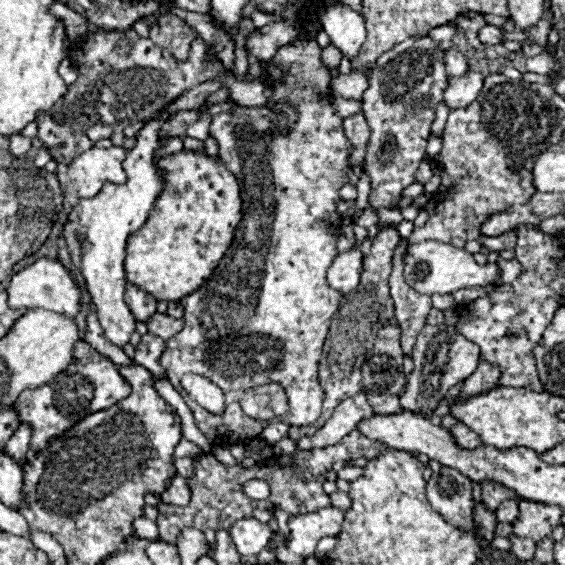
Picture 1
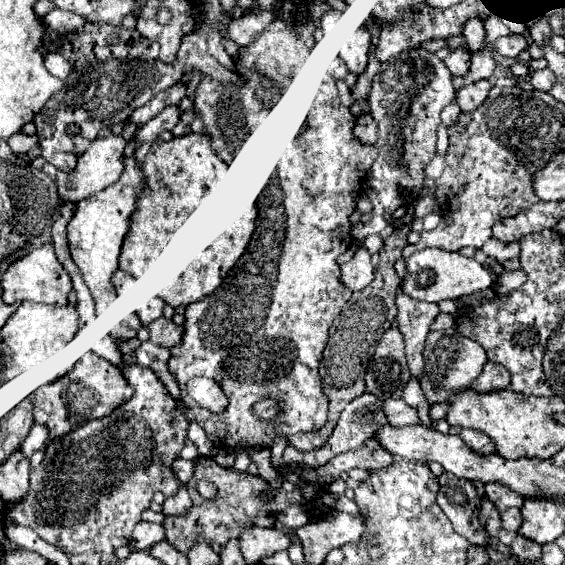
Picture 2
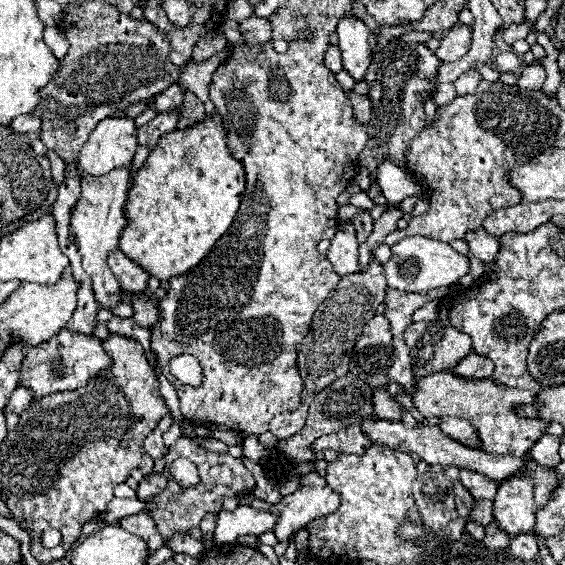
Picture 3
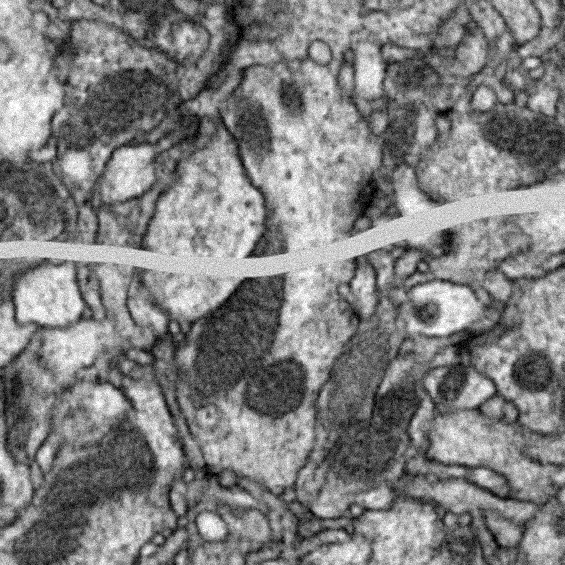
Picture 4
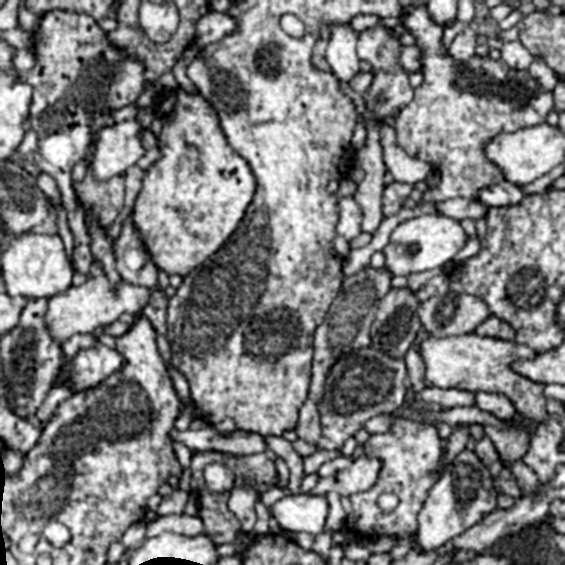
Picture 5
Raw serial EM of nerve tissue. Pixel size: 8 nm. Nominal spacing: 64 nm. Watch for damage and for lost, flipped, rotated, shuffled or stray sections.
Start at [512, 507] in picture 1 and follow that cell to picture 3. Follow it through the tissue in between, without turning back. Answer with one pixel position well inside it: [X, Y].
[482, 512]

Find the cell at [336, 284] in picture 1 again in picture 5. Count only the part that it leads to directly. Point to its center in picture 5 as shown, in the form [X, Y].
[350, 216]

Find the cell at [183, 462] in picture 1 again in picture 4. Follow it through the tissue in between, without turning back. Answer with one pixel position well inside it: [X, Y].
[177, 493]

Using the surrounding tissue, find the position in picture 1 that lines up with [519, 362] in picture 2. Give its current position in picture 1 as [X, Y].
[512, 356]

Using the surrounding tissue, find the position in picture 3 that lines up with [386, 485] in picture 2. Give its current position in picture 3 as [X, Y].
[358, 468]

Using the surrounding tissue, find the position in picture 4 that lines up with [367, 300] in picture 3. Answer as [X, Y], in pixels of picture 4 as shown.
[389, 343]

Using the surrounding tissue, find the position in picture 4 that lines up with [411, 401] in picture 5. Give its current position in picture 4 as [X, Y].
[410, 474]

